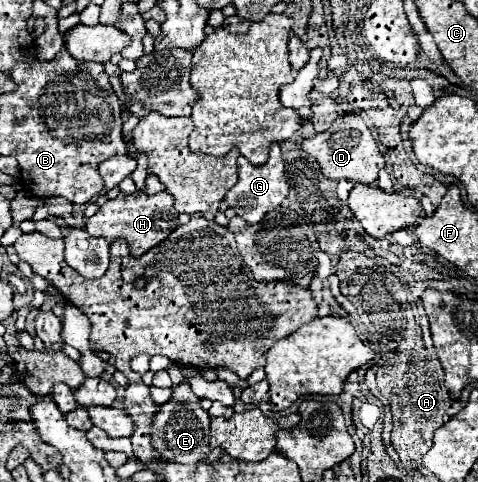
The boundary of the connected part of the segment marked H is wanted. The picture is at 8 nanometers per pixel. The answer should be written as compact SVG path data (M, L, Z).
M137 190L135 194L119 194L113 200L107 200L97 214L87 218L87 232L91 236L103 236L109 242L115 238L123 238L129 244L129 254L131 256L141 256L159 242L163 242L177 226L177 210L173 208L173 196L169 192L159 192L153 196L147 196L145 192Z

